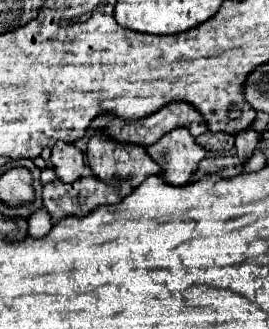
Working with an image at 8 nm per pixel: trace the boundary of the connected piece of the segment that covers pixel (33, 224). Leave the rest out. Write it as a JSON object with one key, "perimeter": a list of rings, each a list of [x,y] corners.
{"perimeter":[[[38,210],[36,214],[32,214],[32,218],[28,220],[28,236],[32,238],[44,238],[50,228],[52,228],[52,222],[50,222],[50,214],[46,214],[46,210]]]}

